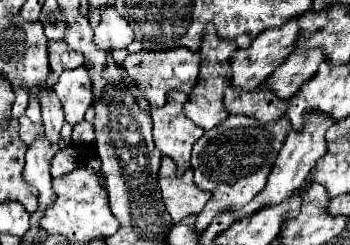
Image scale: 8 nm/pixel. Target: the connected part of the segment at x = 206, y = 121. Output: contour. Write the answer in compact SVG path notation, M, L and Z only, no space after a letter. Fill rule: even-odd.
M229 62L201 64L197 86L185 102L185 116L191 118L205 132L219 126L229 116L223 110L223 92L229 86L229 78L221 76L221 72L229 72Z

